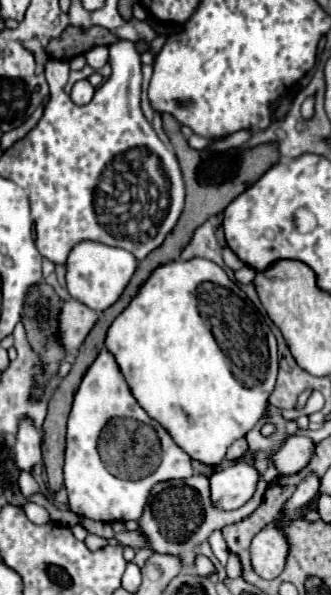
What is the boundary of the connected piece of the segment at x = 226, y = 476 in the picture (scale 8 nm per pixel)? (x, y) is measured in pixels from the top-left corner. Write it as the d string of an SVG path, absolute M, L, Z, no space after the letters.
M239 461L223 467L211 475L211 501L215 507L231 511L243 507L251 497L261 479L255 465Z

